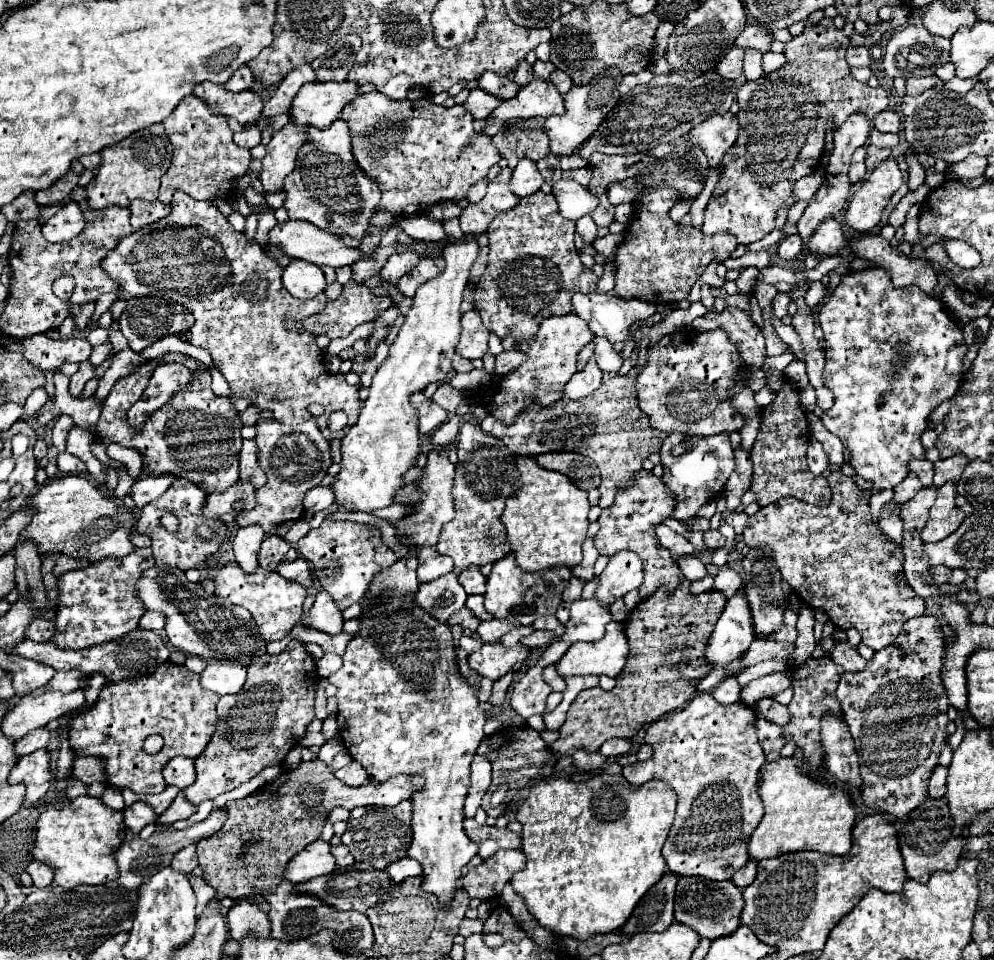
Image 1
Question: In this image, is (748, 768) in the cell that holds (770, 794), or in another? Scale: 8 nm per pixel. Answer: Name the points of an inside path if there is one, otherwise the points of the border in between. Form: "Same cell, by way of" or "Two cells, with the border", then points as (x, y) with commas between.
Two cells, with the border (750, 859), (749, 840), (753, 830), (757, 828), (764, 816), (764, 806), (759, 796), (758, 783), (761, 768), (763, 764), (766, 764), (766, 761)

